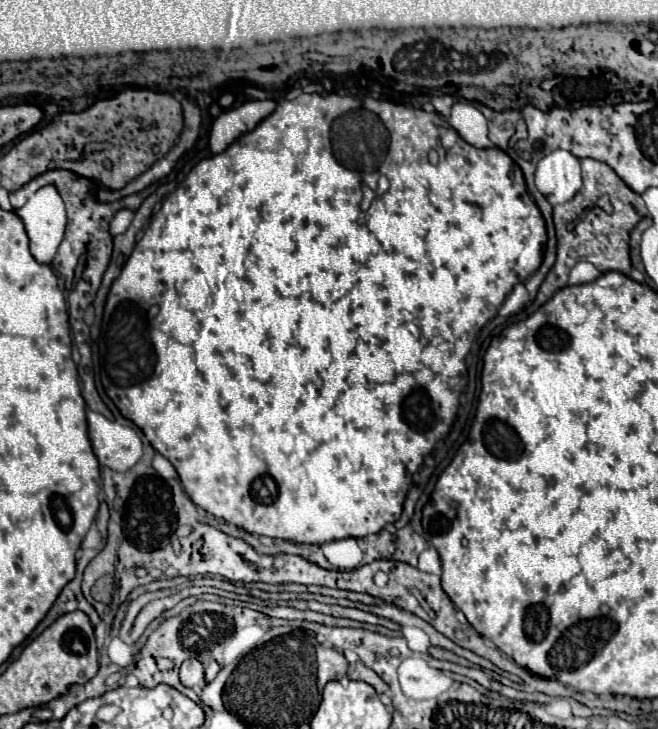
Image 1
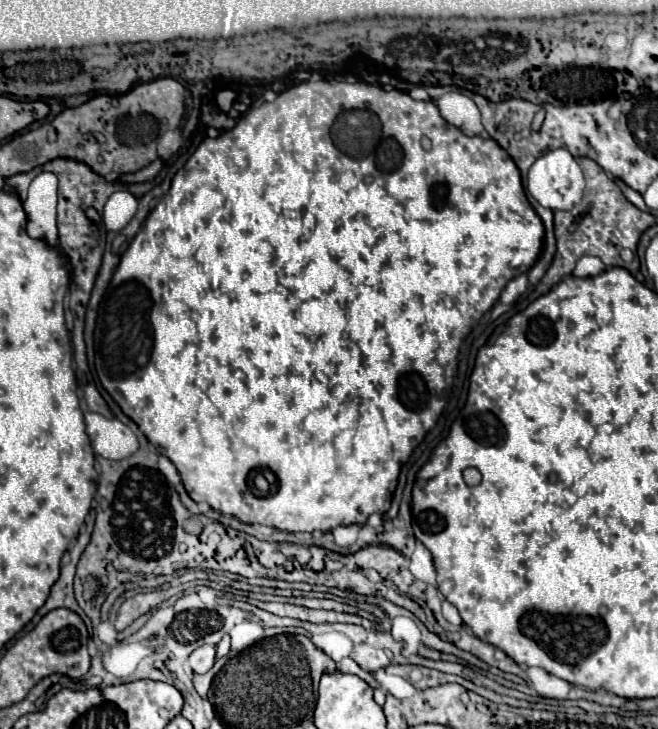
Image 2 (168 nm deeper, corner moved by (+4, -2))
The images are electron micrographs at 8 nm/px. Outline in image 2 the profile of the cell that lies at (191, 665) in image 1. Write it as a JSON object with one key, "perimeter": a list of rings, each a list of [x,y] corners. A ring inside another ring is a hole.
{"perimeter":[[[201,645],[189,657],[191,669],[195,673],[207,673],[213,667],[213,663],[215,663],[215,653],[217,653],[217,647],[215,645]]]}

